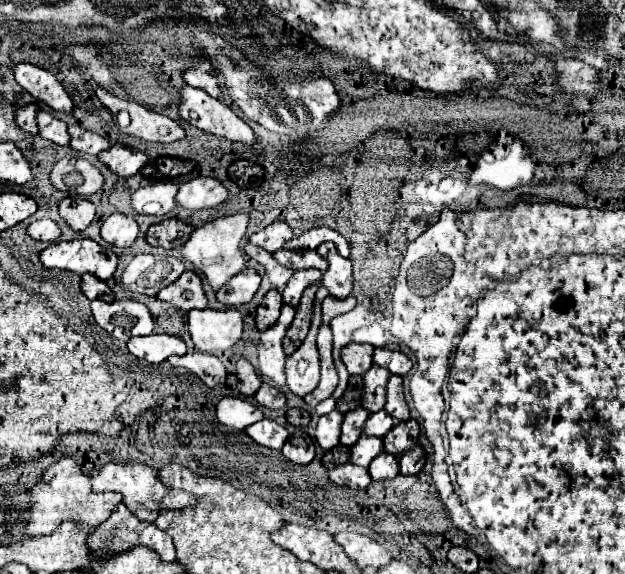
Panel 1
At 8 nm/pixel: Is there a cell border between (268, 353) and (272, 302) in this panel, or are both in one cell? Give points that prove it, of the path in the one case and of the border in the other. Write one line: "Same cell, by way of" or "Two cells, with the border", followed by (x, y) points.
Two cells, with the border (260, 332), (267, 330), (268, 328), (271, 328), (276, 323), (276, 320), (278, 320), (278, 318), (280, 317), (280, 312), (283, 305)

